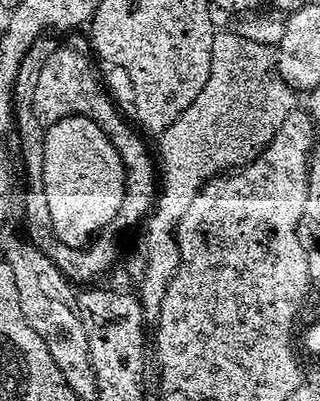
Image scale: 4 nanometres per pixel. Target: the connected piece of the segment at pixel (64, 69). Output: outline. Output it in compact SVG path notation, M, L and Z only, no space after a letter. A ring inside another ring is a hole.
M60 47L45 57L44 64L36 75L36 84L32 87L32 111L37 119L35 122L47 125L56 123L67 115L86 115L107 133L118 149L120 160L128 161L124 167L124 177L130 179L124 179L124 185L130 185L132 181L158 181L158 163L153 152L152 155L148 152L147 145L140 140L141 132L122 114L106 90L93 60L89 59L72 47Z

